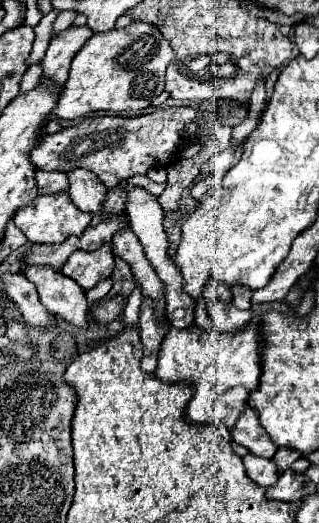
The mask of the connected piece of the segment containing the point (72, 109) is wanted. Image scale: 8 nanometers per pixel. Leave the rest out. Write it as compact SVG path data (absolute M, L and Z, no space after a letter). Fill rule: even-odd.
M132 22L126 28L94 34L74 56L70 78L52 110L62 120L74 120L90 112L138 112L164 92L164 72L174 60L170 42L160 30L146 22Z

